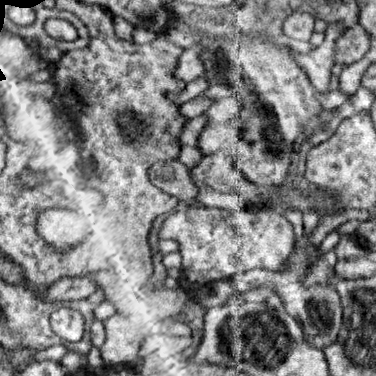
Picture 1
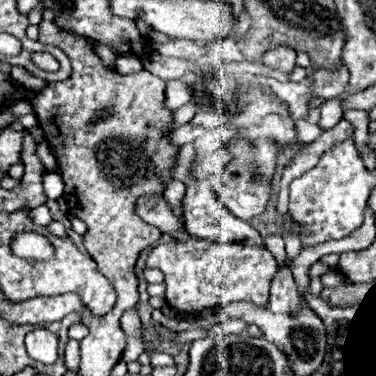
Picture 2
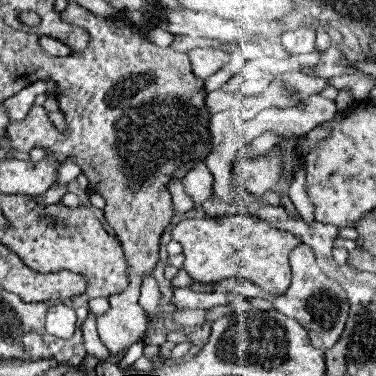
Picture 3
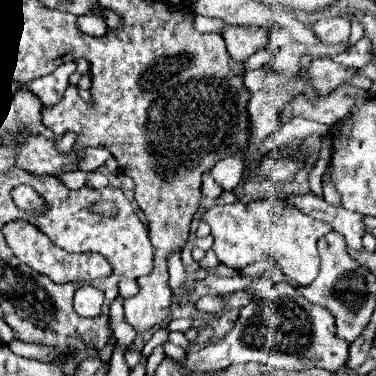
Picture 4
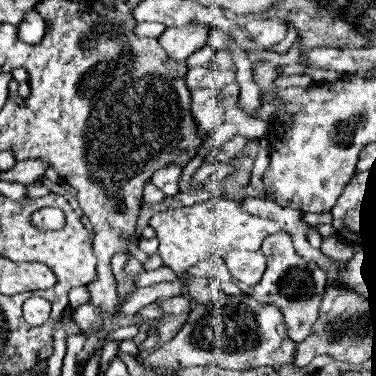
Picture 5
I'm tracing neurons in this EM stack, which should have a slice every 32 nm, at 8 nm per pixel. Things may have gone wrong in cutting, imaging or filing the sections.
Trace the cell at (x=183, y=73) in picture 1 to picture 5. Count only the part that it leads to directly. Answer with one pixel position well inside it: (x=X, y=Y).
(x=179, y=43)

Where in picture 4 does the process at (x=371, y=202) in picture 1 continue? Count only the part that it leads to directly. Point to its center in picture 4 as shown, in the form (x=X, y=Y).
(x=375, y=157)

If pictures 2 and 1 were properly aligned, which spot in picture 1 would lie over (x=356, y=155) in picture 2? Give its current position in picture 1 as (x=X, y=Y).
(x=373, y=124)

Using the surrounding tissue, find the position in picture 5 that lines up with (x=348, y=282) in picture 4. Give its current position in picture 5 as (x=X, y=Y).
(x=295, y=280)

